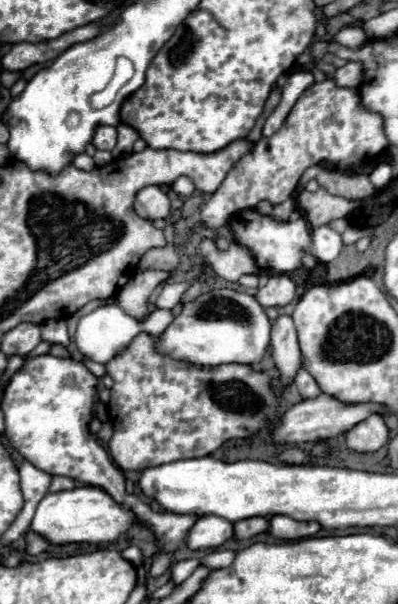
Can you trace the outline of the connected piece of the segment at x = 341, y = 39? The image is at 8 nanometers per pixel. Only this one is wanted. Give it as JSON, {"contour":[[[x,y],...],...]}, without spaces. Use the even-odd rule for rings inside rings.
{"contour":[[[348,27],[333,37],[335,42],[349,48],[357,48],[367,40],[367,36],[361,27]]]}

